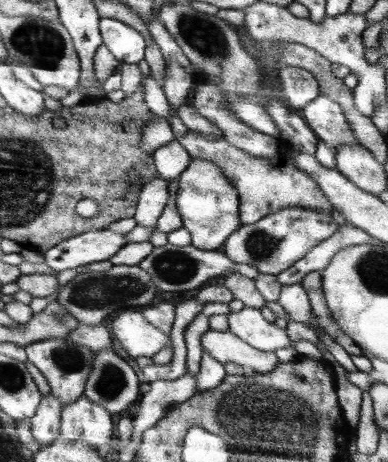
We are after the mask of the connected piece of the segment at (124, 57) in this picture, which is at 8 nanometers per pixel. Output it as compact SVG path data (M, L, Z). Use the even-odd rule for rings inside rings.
M100 18L103 44L121 63L137 65L144 59L147 45L142 34L118 18Z

